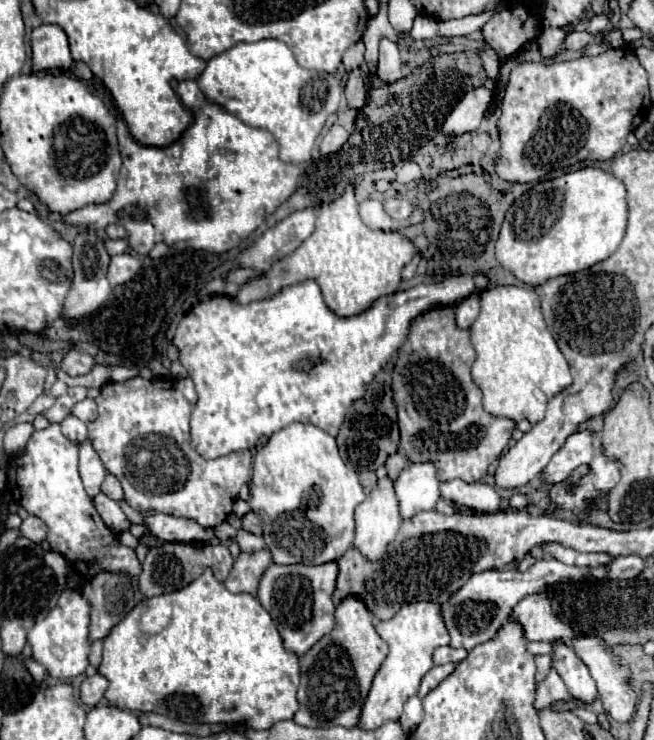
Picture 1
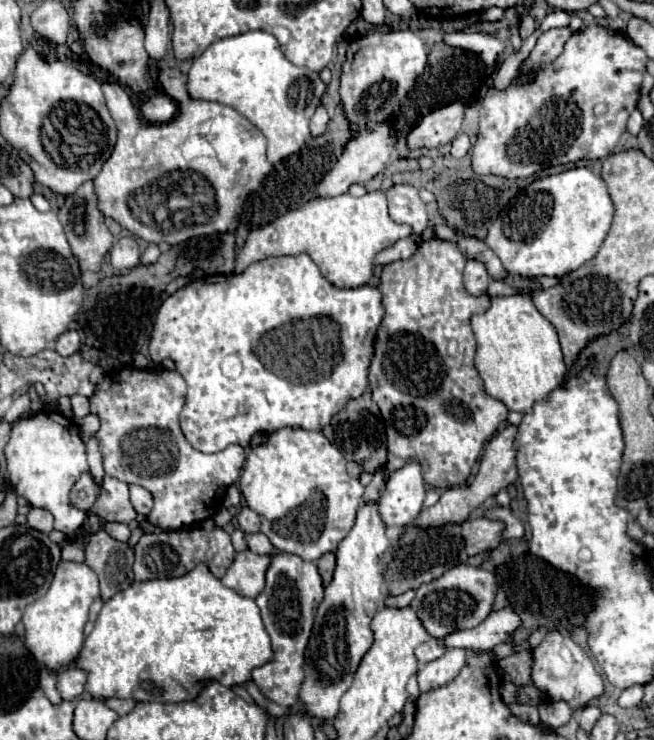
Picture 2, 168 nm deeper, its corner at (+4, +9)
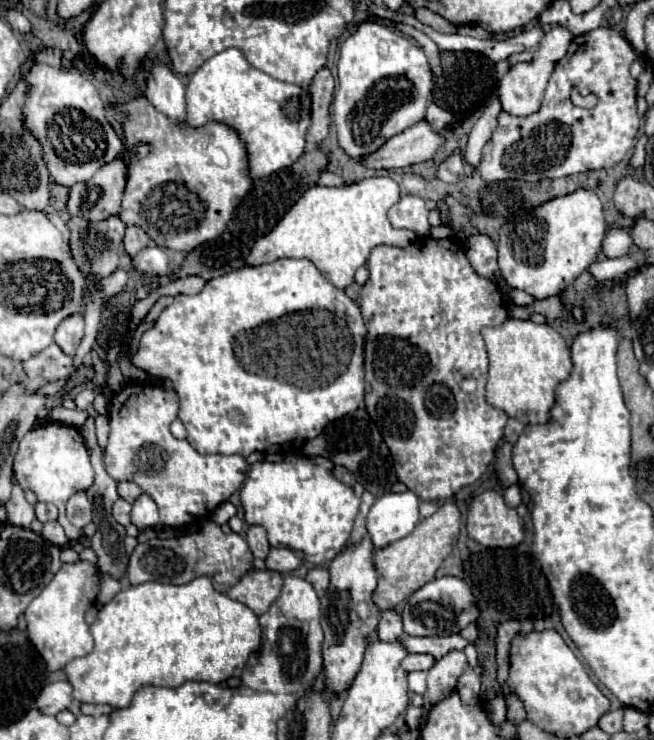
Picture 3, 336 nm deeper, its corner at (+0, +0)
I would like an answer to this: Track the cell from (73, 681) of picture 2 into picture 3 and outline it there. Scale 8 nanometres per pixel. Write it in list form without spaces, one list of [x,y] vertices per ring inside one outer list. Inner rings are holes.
[[[53,682],[53,684],[47,684],[41,694],[37,696],[37,708],[45,714],[51,714],[55,716],[57,712],[69,708],[69,704],[73,702],[71,698],[71,684],[69,682]]]

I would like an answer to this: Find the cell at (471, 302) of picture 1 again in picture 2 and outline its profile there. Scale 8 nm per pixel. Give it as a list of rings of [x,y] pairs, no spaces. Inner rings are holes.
[[[467,261],[465,277],[463,277],[463,285],[465,285],[467,293],[469,293],[469,295],[475,295],[475,297],[487,293],[489,275],[487,275],[485,265],[479,263],[479,261]]]

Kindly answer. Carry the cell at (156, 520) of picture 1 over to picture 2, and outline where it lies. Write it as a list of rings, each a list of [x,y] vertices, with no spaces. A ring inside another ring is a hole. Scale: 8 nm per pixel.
[[[131,485],[129,491],[131,491],[131,503],[133,503],[135,511],[147,517],[151,513],[151,509],[153,509],[153,497],[151,497],[151,493],[147,489],[139,487],[139,485]]]

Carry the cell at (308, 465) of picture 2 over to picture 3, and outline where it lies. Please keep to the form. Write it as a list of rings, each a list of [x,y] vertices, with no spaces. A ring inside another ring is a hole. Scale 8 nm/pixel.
[[[287,456],[283,462],[253,464],[239,494],[245,522],[263,526],[271,546],[289,548],[303,562],[315,566],[331,562],[345,548],[361,504],[361,498],[353,494],[351,486],[331,476],[331,466],[333,464],[321,456]]]

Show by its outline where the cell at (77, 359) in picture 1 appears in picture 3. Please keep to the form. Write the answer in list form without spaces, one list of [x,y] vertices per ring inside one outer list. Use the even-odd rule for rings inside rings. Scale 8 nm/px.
[[[83,314],[67,316],[55,330],[55,342],[69,356],[75,354],[77,346],[81,344],[81,338],[83,338]]]

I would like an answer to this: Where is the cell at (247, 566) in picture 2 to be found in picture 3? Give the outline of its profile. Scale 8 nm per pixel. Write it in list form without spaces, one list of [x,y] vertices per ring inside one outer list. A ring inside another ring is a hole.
[[[251,570],[227,592],[227,596],[237,602],[243,602],[257,616],[261,616],[277,600],[281,586],[283,586],[283,576],[279,572]]]

